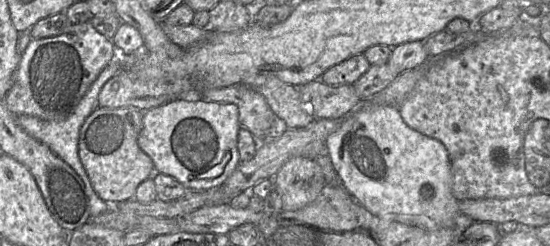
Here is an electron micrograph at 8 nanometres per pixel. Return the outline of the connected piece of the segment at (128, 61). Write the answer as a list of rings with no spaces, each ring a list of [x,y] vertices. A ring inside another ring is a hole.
[[[117,54],[110,61],[110,63],[103,69],[103,71],[99,74],[97,79],[93,82],[89,90],[86,92],[86,94],[83,96],[79,104],[76,106],[73,113],[64,120],[49,121],[30,115],[17,116],[18,124],[30,136],[47,145],[58,157],[60,157],[63,161],[65,161],[82,179],[85,186],[85,192],[89,200],[91,218],[97,217],[102,213],[107,212],[110,209],[116,209],[118,203],[106,202],[102,200],[93,189],[88,174],[79,158],[78,143],[79,143],[80,129],[84,124],[85,120],[87,119],[87,117],[89,117],[89,115],[91,115],[97,108],[99,108],[98,95],[102,87],[105,85],[105,83],[108,80],[110,80],[112,77],[114,77],[121,70],[133,66],[134,59],[135,59],[135,55]]]

